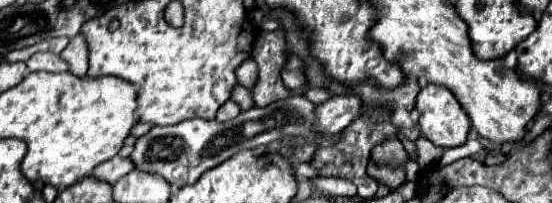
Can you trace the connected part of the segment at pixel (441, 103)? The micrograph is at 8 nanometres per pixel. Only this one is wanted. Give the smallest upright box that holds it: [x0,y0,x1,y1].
[416,85,470,147]

